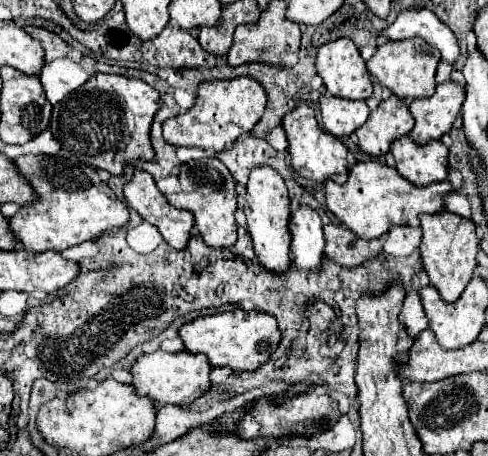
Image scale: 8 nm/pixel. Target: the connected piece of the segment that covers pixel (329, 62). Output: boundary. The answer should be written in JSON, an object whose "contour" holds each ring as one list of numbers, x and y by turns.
{"contour":[[338,38,318,48,318,74,330,94,350,100,368,100,374,92,370,72,350,38]]}

